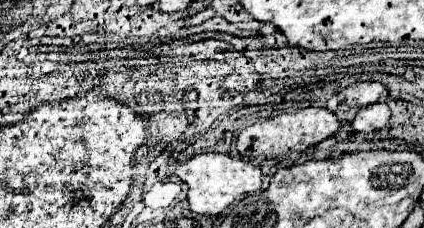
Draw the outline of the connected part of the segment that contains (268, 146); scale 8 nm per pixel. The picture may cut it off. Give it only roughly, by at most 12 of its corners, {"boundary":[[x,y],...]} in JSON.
{"boundary":[[300,108],[244,128],[244,158],[302,152],[342,124]]}

